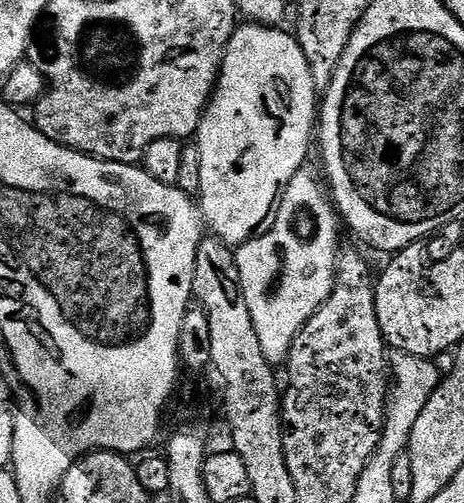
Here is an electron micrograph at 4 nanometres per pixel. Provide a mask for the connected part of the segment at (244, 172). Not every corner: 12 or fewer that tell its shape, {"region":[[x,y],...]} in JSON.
{"region":[[239,25],[198,126],[203,220],[271,221],[316,87],[293,33]]}

